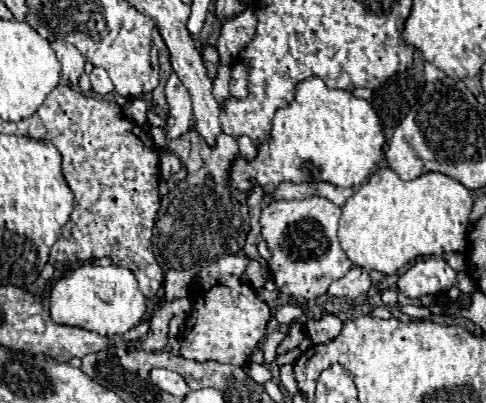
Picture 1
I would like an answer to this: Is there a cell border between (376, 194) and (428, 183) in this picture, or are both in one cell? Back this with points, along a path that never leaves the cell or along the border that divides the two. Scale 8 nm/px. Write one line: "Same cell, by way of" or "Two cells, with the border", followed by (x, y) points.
Same cell, by way of (388, 197)

